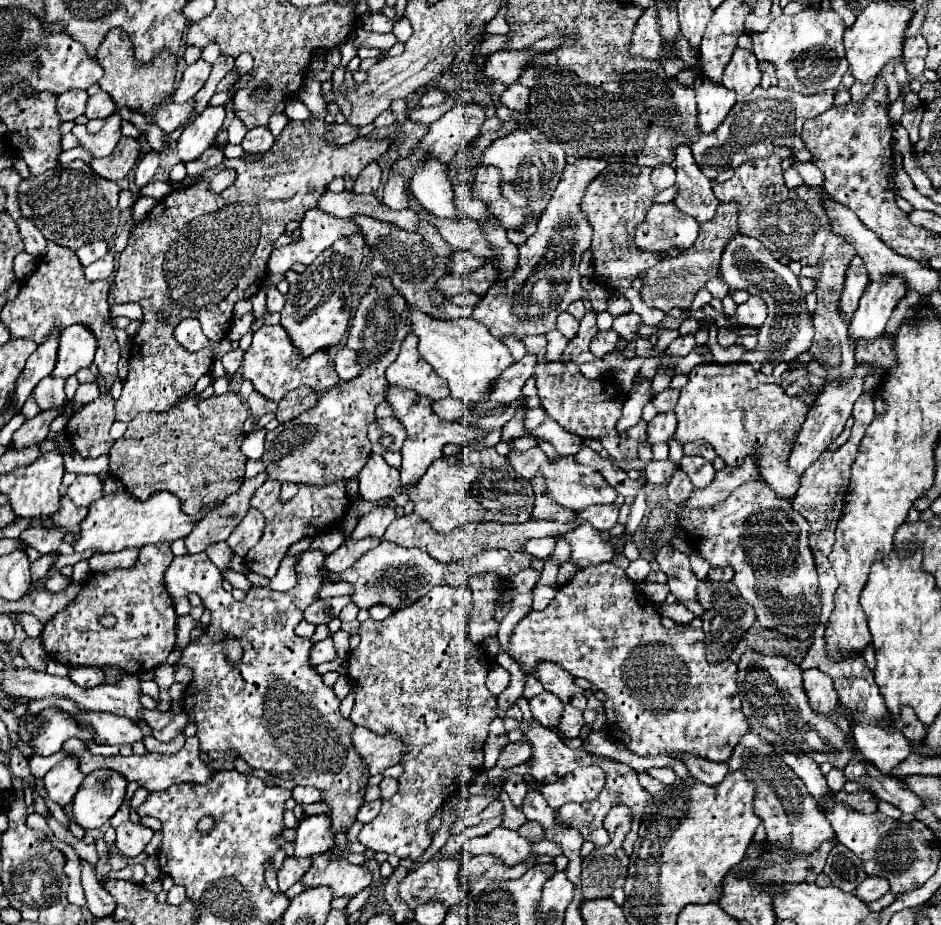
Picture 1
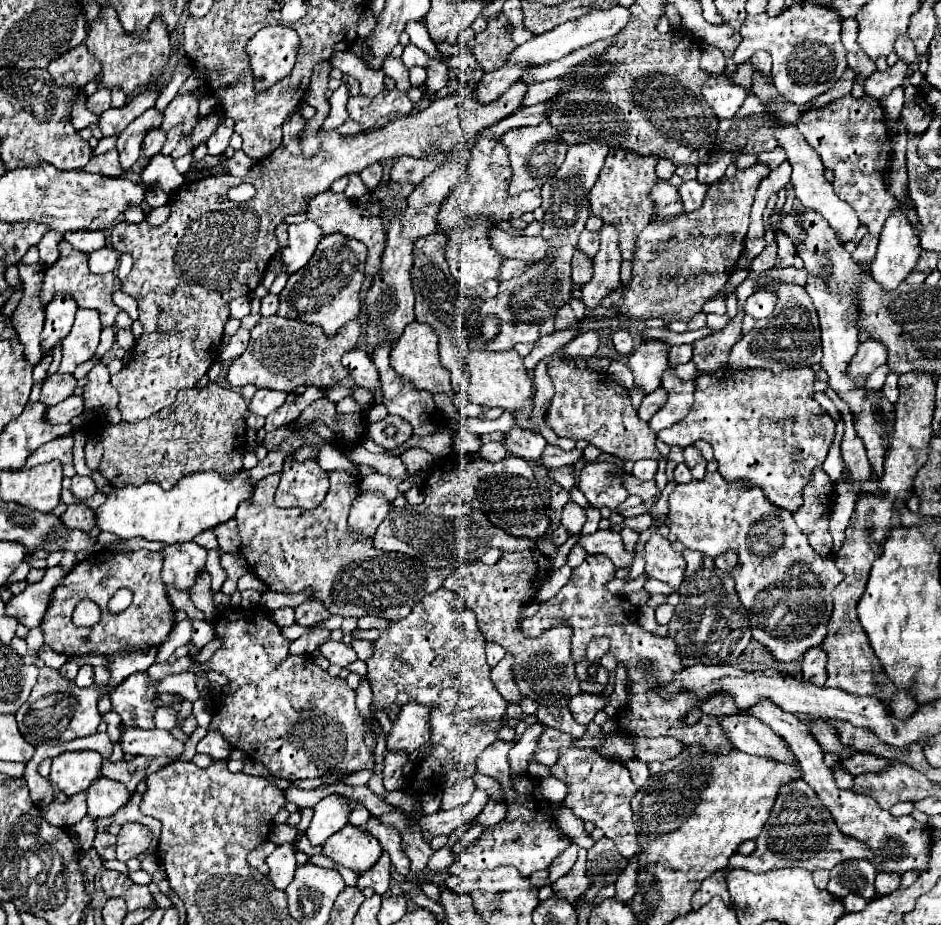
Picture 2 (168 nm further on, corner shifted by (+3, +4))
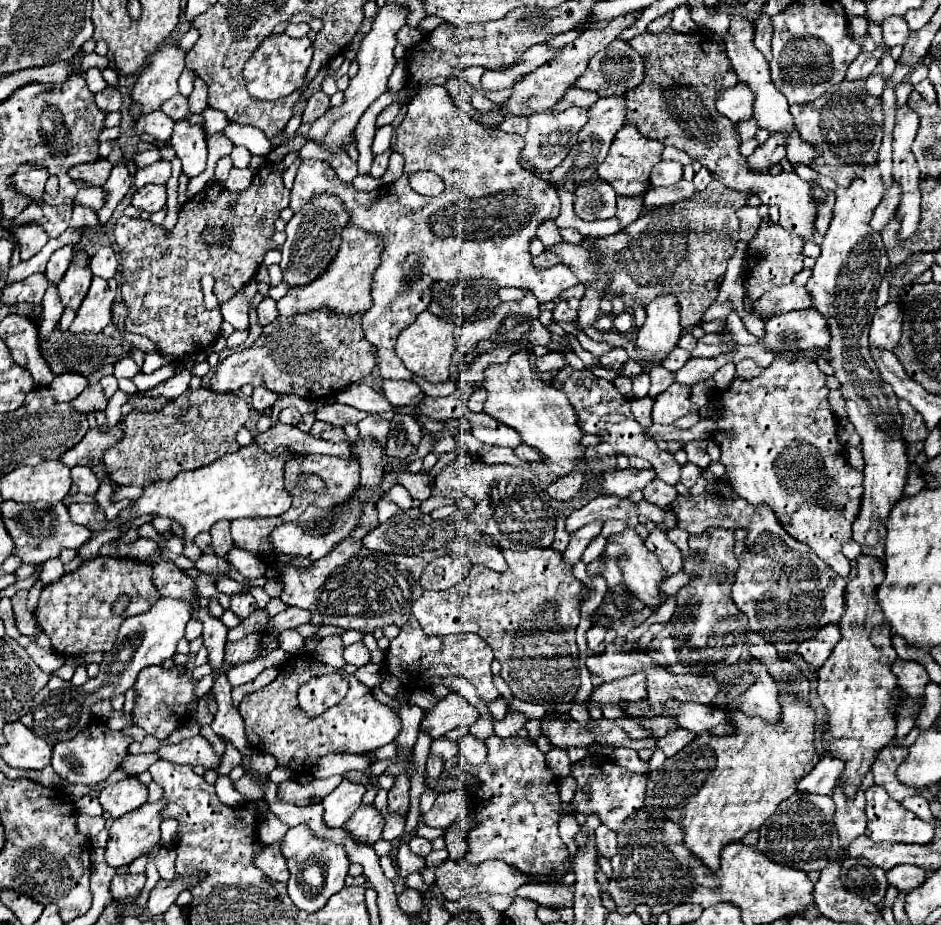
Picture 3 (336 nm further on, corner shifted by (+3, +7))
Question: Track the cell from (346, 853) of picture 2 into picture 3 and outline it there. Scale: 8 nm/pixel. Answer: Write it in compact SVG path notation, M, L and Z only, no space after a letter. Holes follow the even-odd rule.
M360 805L344 827L350 835L364 839L368 845L374 845L382 837L384 817L374 805Z

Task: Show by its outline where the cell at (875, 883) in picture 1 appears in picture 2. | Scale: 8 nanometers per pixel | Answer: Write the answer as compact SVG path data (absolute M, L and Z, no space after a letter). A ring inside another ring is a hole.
M878 872L876 874L876 882L874 882L874 888L876 888L876 894L880 896L886 896L890 892L894 892L898 886L900 886L900 874L894 874L894 872Z

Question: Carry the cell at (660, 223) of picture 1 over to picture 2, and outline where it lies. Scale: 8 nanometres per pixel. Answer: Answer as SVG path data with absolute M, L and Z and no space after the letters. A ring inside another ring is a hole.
M660 180L660 184L654 186L654 190L650 192L650 198L654 204L650 222L662 222L664 218L676 218L676 216L684 214L682 198L668 180Z

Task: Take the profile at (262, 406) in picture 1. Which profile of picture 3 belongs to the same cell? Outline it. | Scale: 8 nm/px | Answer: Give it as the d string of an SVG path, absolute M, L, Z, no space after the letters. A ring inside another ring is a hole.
M258 387L258 389L254 389L250 399L252 399L252 409L262 413L266 407L272 407L280 399L280 395L274 395L274 391L270 391L270 389Z

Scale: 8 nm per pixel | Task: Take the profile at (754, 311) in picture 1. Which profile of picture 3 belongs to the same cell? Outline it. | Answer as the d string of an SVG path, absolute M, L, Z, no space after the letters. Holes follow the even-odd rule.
M786 285L786 287L774 287L774 291L770 291L770 295L766 295L766 299L762 299L762 303L758 303L758 307L754 307L756 311L802 311L802 309L810 309L812 307L812 297L808 293L808 289L804 285Z

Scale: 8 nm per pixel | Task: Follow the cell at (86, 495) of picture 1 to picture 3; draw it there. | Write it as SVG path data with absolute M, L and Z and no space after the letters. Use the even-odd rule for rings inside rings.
M74 467L72 469L72 481L78 485L78 489L86 495L94 495L98 491L98 479L94 477L92 469L90 467Z

